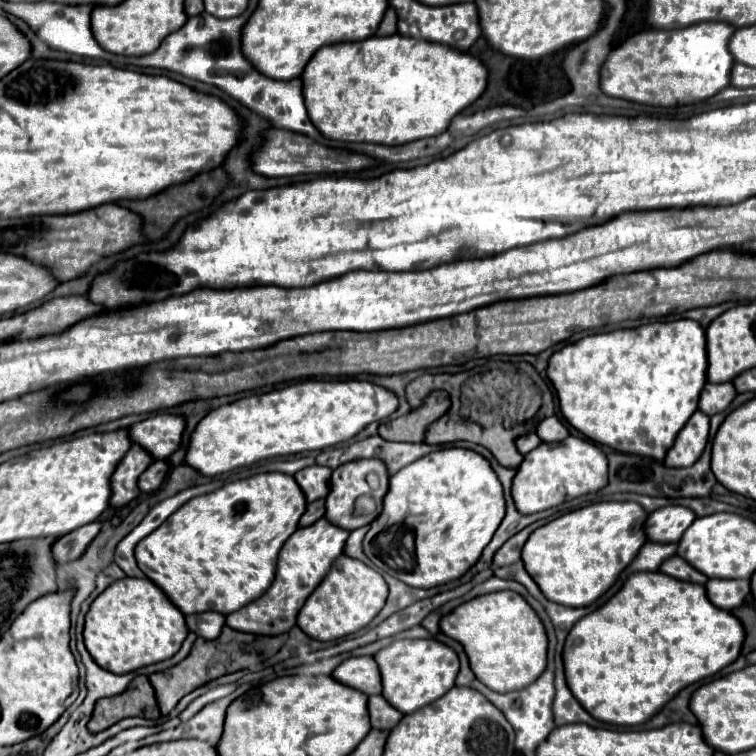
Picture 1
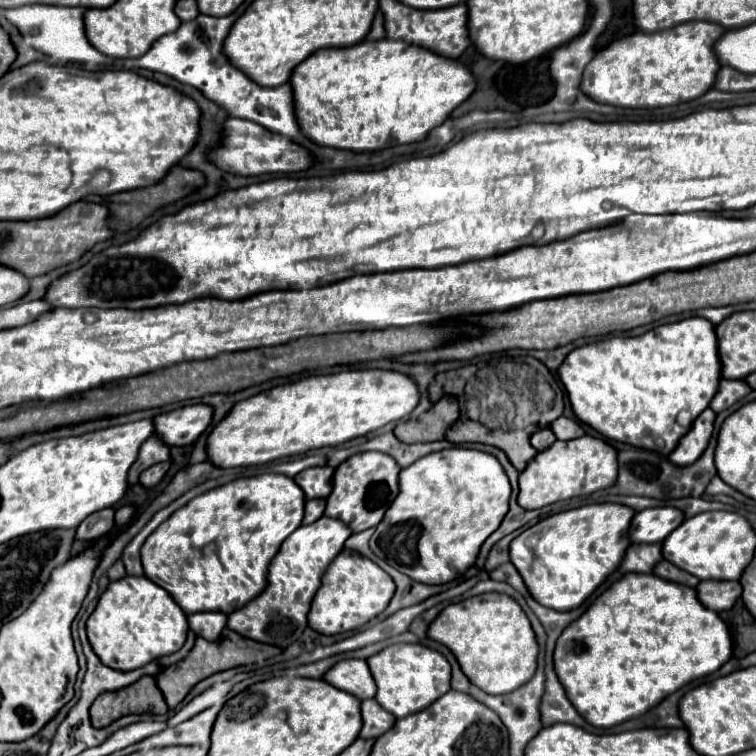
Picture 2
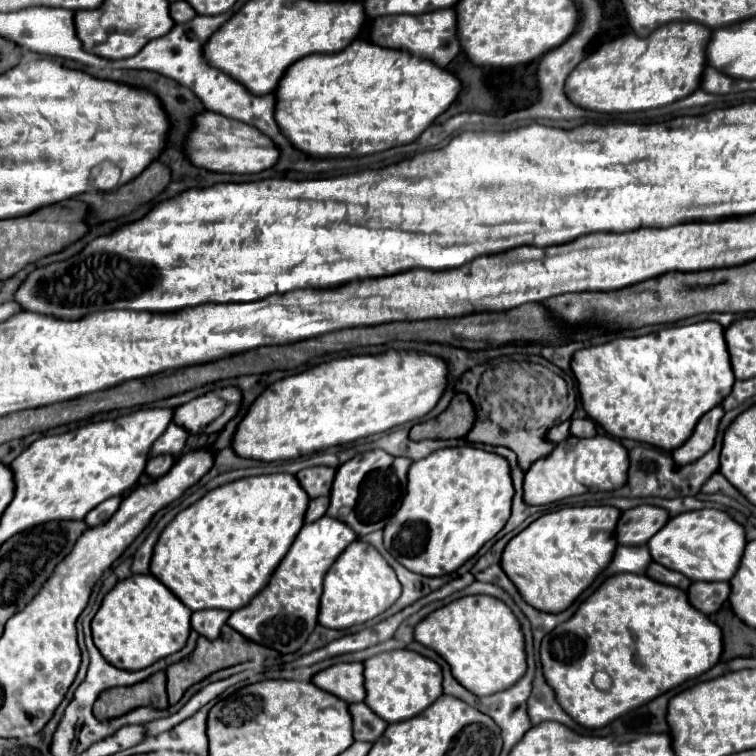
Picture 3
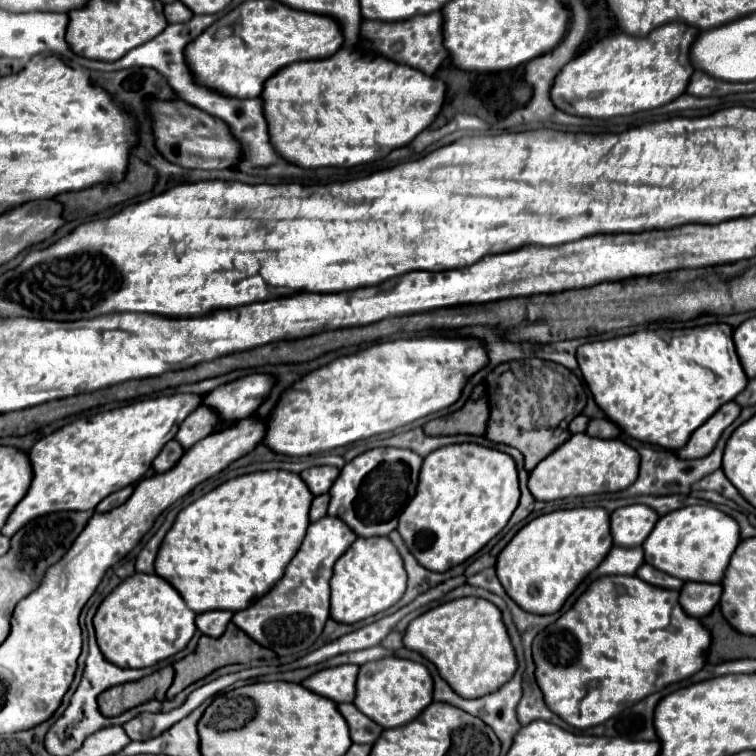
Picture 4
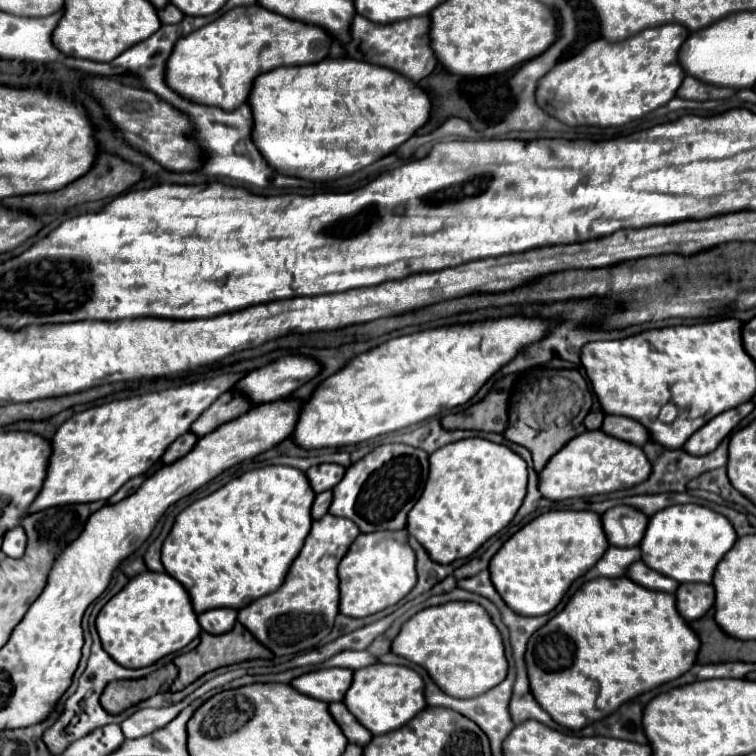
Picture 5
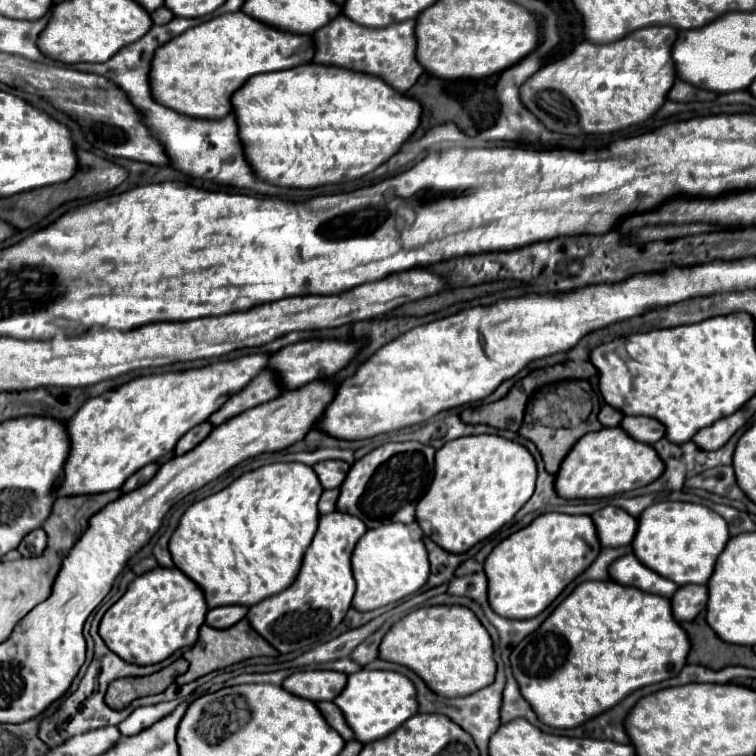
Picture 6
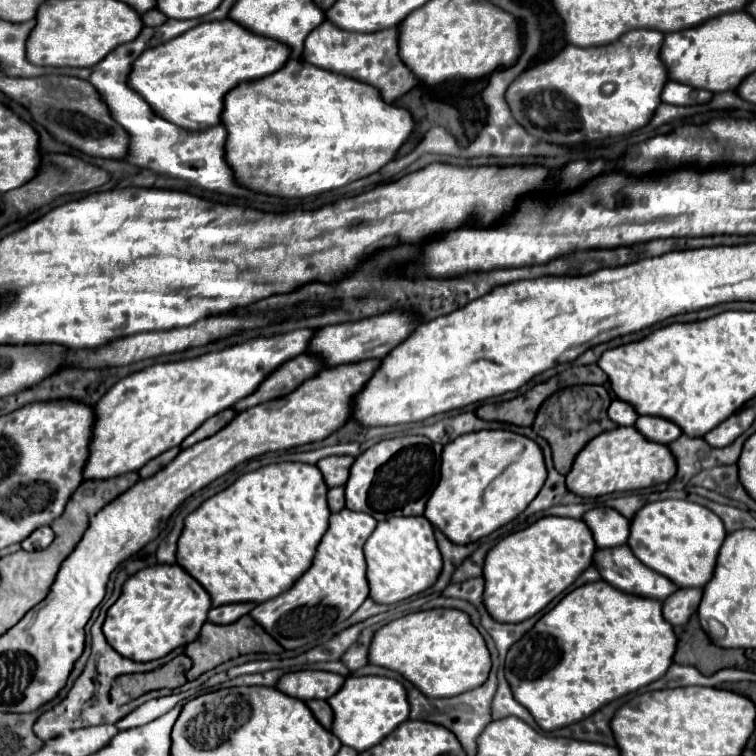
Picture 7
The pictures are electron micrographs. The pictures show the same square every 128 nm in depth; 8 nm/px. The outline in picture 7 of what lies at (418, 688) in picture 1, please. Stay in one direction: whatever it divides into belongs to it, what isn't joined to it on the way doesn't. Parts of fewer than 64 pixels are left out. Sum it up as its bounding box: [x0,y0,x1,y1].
[328,676,410,752]

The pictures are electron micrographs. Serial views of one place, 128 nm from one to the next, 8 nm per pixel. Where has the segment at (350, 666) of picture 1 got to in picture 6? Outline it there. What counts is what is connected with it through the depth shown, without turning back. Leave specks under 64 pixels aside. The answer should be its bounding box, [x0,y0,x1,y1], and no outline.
[284,670,346,702]

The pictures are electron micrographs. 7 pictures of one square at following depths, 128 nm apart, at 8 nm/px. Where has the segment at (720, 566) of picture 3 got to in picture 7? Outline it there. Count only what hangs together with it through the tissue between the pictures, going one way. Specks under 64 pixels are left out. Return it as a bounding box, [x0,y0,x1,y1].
[628,500,724,588]

